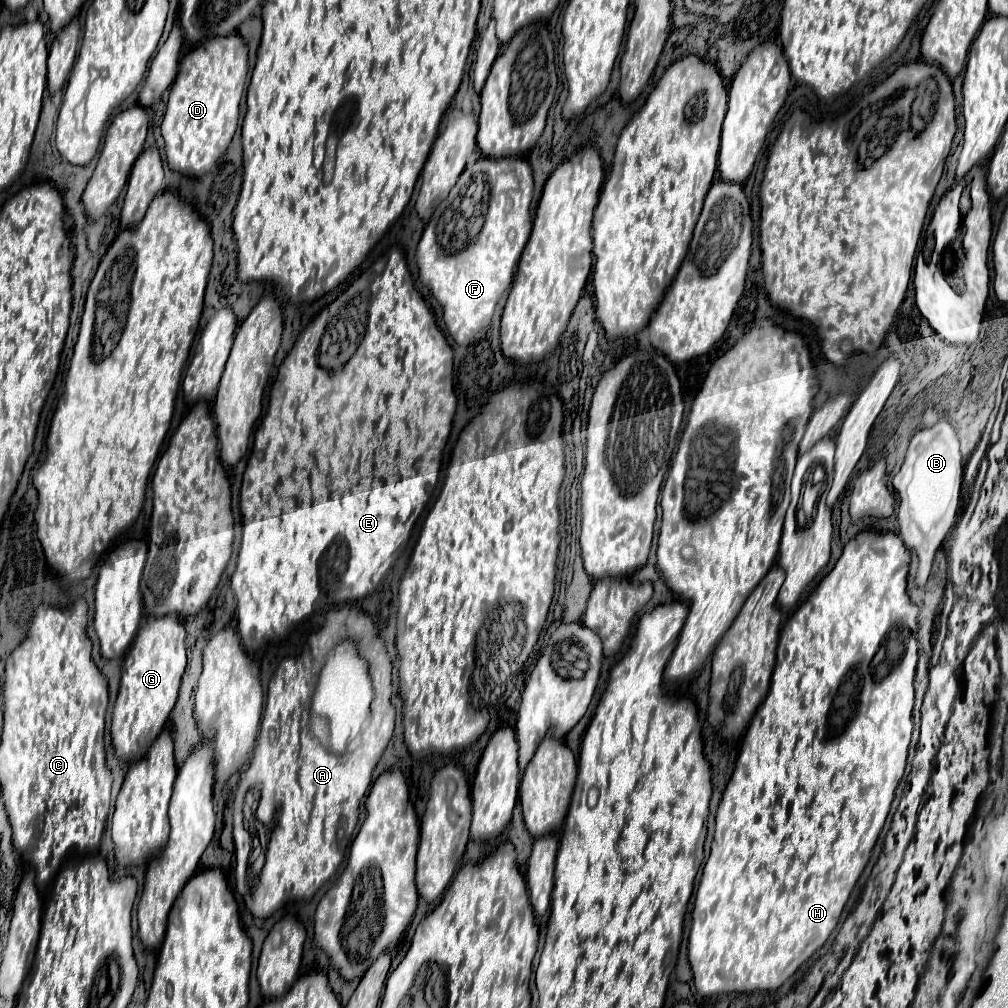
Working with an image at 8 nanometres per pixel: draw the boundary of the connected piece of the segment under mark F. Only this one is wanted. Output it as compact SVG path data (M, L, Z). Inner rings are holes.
M482 157L474 165L464 169L464 173L460 175L458 183L452 187L448 197L458 197L458 193L466 189L466 181L470 181L474 173L486 173L486 177L490 177L490 189L494 189L494 193L490 193L490 213L486 213L486 225L482 225L482 233L478 233L478 241L474 241L474 245L470 245L466 253L458 253L458 257L442 257L442 253L438 253L438 241L434 241L434 221L428 221L416 251L420 279L426 287L430 287L432 295L442 305L446 329L456 343L474 341L476 337L470 337L470 335L490 325L494 307L502 297L502 293L510 287L520 253L532 231L530 201L532 201L534 183L532 183L530 165L518 157L512 157L512 159ZM508 171L514 171L518 179L516 191L496 187L498 175Z

